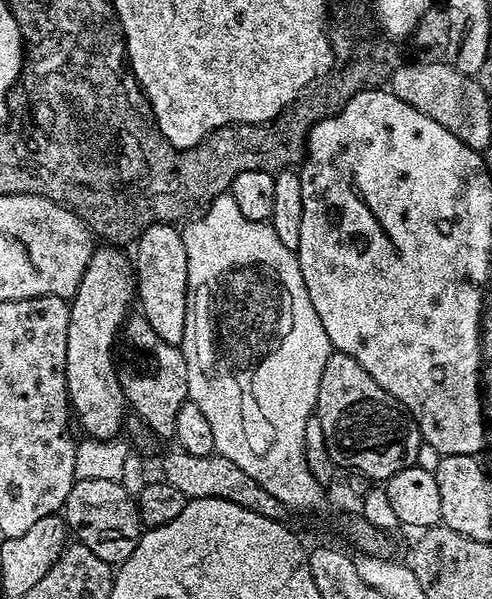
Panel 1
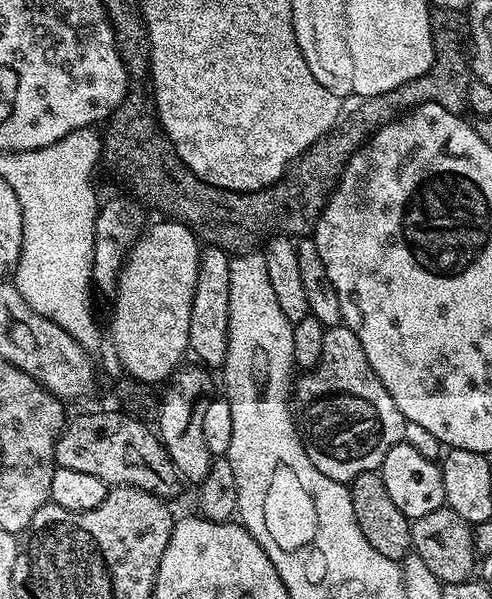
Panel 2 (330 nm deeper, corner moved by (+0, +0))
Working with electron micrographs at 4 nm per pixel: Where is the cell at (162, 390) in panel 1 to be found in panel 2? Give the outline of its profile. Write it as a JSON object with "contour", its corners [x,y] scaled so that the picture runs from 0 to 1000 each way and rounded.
{"contour":[[[368,613],[352,621],[339,639],[331,643],[321,726],[358,786],[380,806],[384,801],[390,811],[404,811],[411,798],[419,798],[435,766],[427,751],[419,751],[419,738],[411,726],[411,691],[419,691],[419,678],[433,654],[431,634],[421,628],[425,623],[413,613],[396,613]]]}

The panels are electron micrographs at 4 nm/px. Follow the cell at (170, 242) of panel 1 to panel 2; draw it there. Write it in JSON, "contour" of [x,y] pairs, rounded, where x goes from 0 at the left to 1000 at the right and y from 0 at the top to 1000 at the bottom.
{"contour":[[[409,412],[402,471],[394,471],[394,511],[386,511],[386,564],[382,579],[409,609],[445,616],[463,583],[467,544],[467,427],[447,414]]]}

